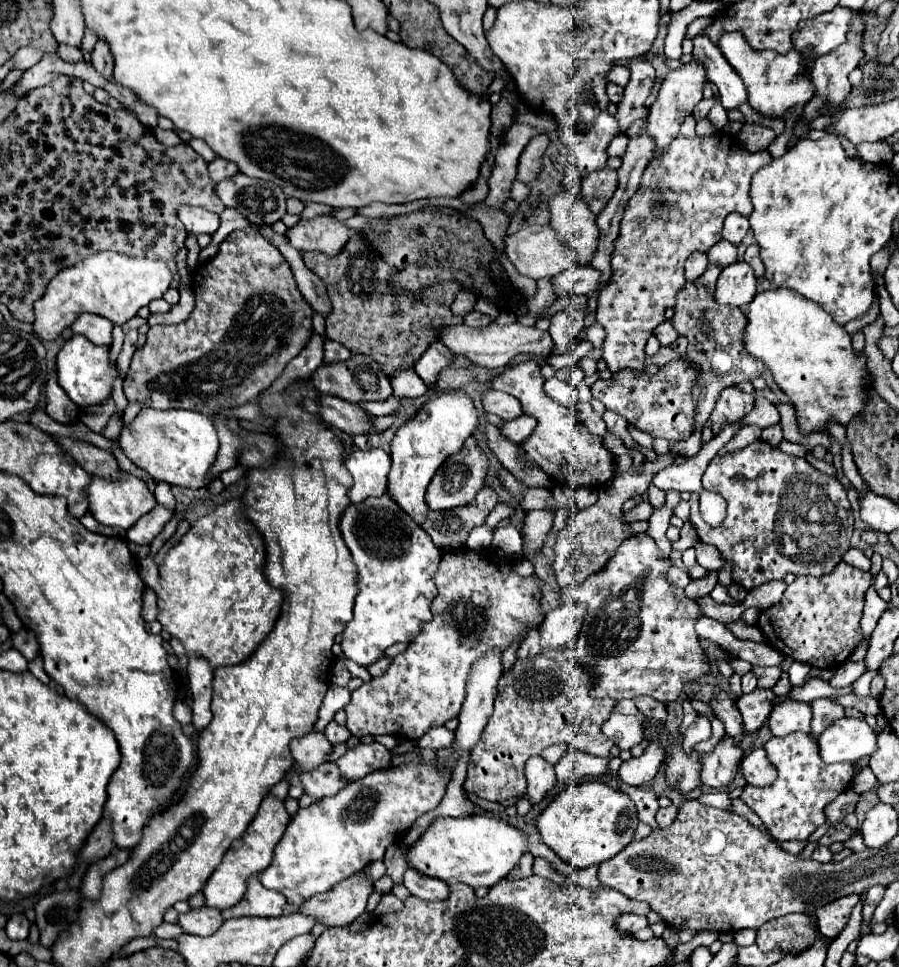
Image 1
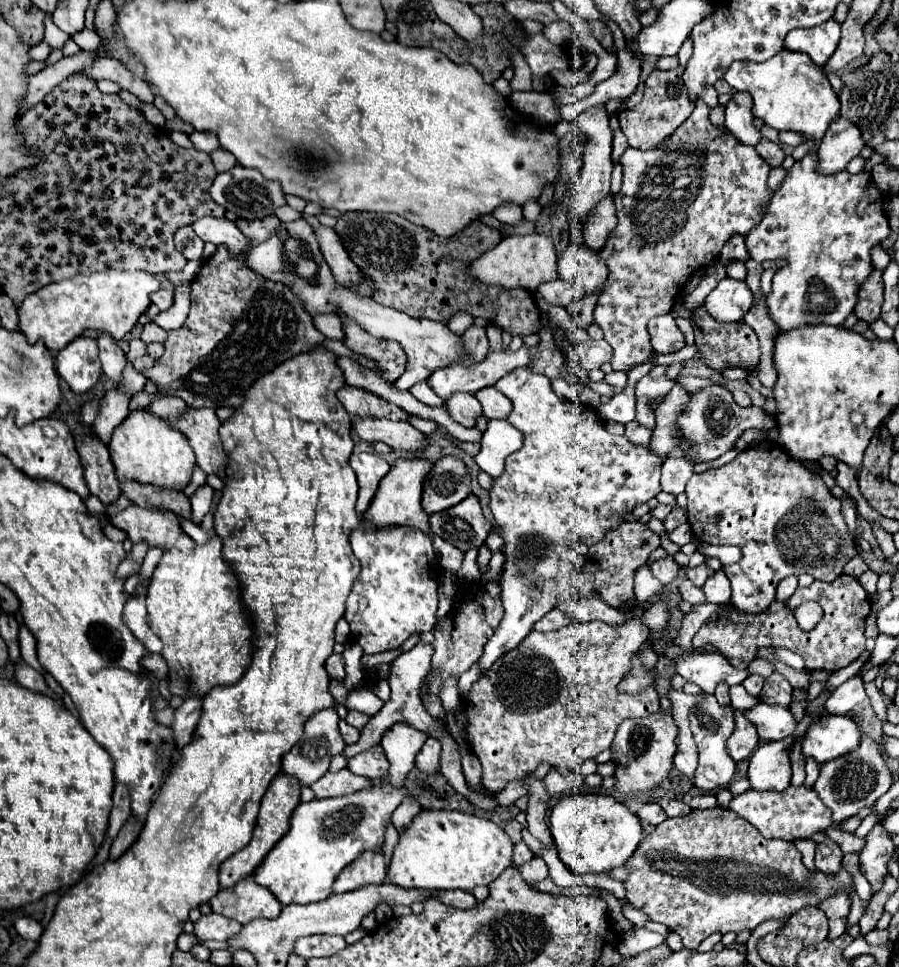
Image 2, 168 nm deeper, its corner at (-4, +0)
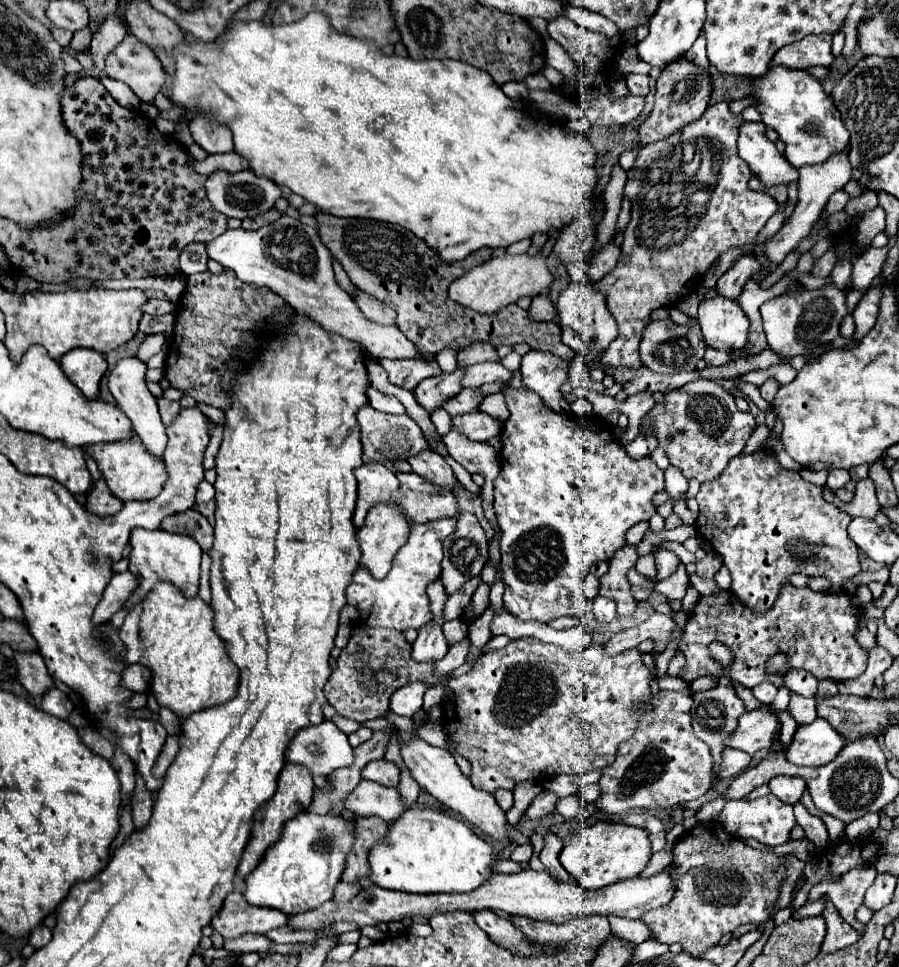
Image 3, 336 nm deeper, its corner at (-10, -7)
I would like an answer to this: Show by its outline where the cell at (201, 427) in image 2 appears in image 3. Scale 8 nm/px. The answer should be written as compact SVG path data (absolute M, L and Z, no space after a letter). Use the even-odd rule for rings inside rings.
M163 396L157 398L157 404L159 404L159 412L161 412L161 420L165 424L165 428L171 426L171 422L175 420L175 416L179 416L179 402L169 402L165 400Z

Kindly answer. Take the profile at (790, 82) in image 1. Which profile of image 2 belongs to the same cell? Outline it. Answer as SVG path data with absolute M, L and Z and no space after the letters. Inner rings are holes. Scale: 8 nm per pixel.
M783 49L771 63L745 63L737 61L725 73L725 81L737 89L747 91L753 97L753 115L761 117L769 127L779 131L801 133L807 141L821 141L829 123L835 121L839 113L839 99L827 81L823 69L815 65L805 53L795 53Z

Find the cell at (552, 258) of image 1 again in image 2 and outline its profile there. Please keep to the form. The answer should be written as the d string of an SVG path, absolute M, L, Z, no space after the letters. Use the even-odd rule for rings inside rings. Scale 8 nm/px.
M533 233L533 235L507 235L501 239L501 243L489 251L485 251L477 261L473 261L467 267L469 277L473 277L479 283L495 285L503 289L517 289L523 287L527 291L535 291L545 281L557 279L557 255L553 241L545 235Z

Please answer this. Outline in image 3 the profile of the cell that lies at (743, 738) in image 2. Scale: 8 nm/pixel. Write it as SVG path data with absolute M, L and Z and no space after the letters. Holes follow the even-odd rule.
M727 748L727 750L723 752L723 762L721 762L719 776L721 776L721 778L739 776L739 774L745 772L749 766L751 766L751 756L747 756L747 752L739 752L739 750Z

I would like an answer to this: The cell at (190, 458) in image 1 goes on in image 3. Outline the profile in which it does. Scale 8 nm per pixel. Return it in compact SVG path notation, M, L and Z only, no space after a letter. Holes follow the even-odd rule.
M135 432L127 440L119 442L105 442L105 444L93 444L85 446L85 452L89 452L97 464L101 462L101 474L107 480L111 492L119 496L119 500L151 500L159 496L163 484L167 482L167 466L161 458L153 458L147 448L143 448L143 442ZM101 458L101 460L99 460Z

